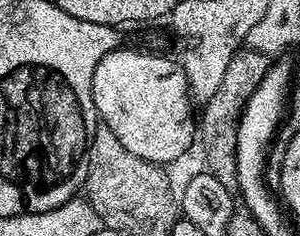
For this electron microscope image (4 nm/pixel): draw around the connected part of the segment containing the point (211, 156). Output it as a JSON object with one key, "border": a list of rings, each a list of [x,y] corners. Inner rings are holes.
{"border":[[[241,48],[229,60],[229,66],[225,68],[225,76],[221,79],[221,84],[217,90],[213,92],[213,96],[209,96],[207,102],[202,103],[201,110],[197,116],[197,142],[203,145],[203,162],[206,173],[217,176],[217,180],[225,188],[225,192],[231,195],[238,195],[239,181],[237,180],[237,128],[241,120],[241,112],[245,108],[245,104],[249,100],[249,96],[253,96],[253,92],[257,92],[257,84],[261,84],[261,80],[265,80],[265,72],[272,64],[272,59],[268,55],[257,52],[250,48]]]}

